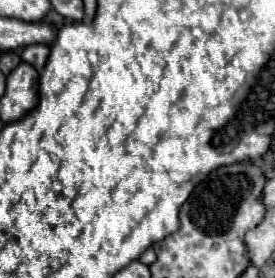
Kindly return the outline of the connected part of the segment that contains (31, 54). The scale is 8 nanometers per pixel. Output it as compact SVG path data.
M33 44L33 46L27 46L21 54L21 58L25 62L29 62L31 66L35 66L39 72L43 70L45 62L47 62L47 56L49 56L49 48L43 46L43 44Z

